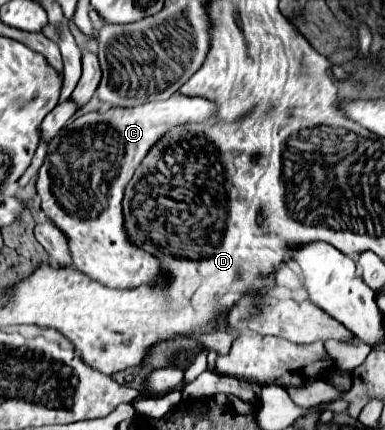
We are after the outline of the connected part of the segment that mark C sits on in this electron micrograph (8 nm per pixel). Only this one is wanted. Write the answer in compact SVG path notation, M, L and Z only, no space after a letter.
M172 95L166 101L154 101L138 107L110 107L108 111L100 113L86 113L76 117L72 123L68 123L58 137L54 137L48 145L46 159L42 163L42 169L38 171L36 181L36 193L40 197L40 209L42 213L68 237L68 249L72 255L72 263L78 271L86 273L88 277L100 281L106 287L112 289L132 289L142 283L154 285L164 283L160 261L152 255L146 255L140 247L132 245L124 231L124 217L122 217L122 197L124 197L124 185L132 179L136 167L146 157L150 147L172 127L186 121L198 121L198 123L210 123L214 121L214 103L202 97L184 97L184 95Z

